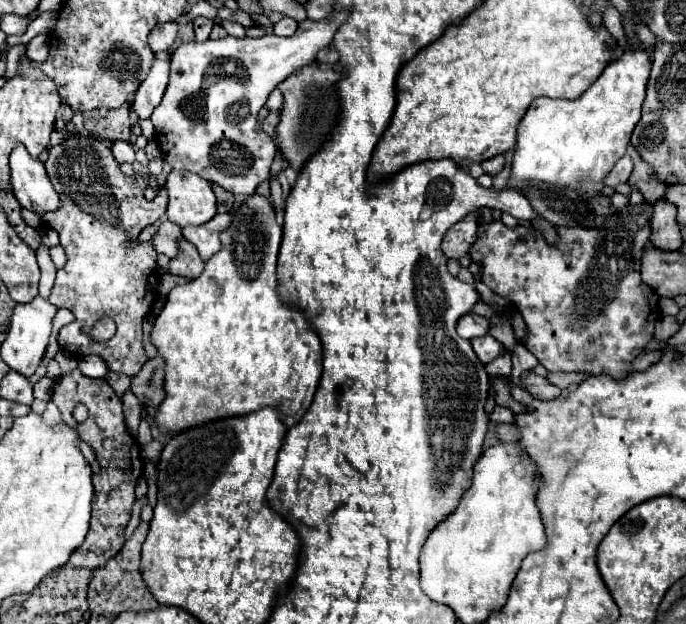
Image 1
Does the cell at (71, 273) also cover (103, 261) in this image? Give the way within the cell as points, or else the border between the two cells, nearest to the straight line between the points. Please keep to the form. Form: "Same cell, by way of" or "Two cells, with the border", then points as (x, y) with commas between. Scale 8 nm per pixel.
Same cell, by way of (86, 261)

